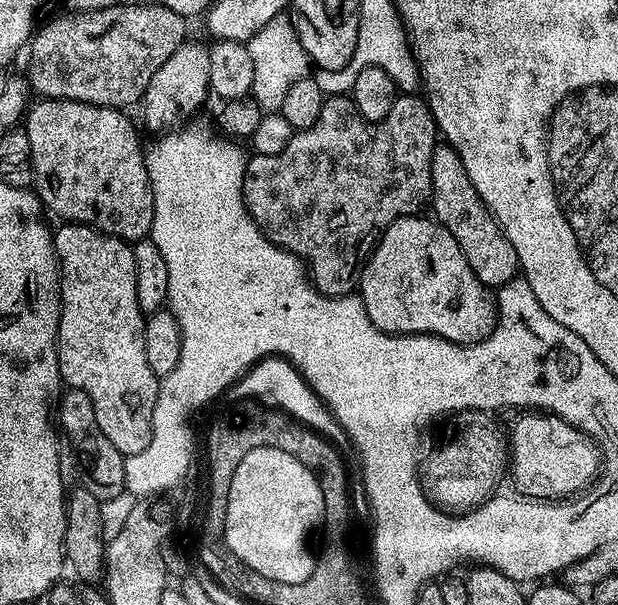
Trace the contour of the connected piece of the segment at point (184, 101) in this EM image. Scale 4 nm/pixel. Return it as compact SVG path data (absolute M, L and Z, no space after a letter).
M186 40L176 49L174 56L170 56L170 60L166 60L166 64L162 64L158 72L154 72L142 99L144 122L150 129L171 131L171 126L176 126L183 118L190 117L207 98L210 98L208 51L207 45Z

